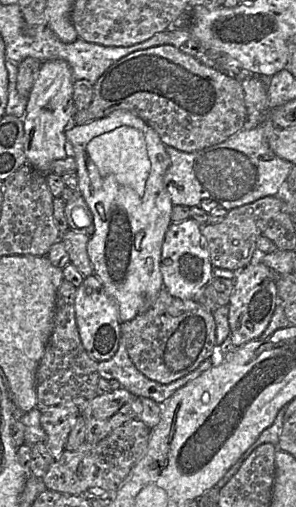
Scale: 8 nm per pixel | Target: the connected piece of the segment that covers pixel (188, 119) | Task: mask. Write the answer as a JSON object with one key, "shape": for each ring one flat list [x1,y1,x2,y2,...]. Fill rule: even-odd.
{"shape":[[173,45,153,46,132,52,110,66,93,84,94,96,90,106,75,112,72,122,83,125,114,111,126,110,152,127,166,146,183,152,195,152,221,143,244,128,246,106,240,80,202,64]]}

